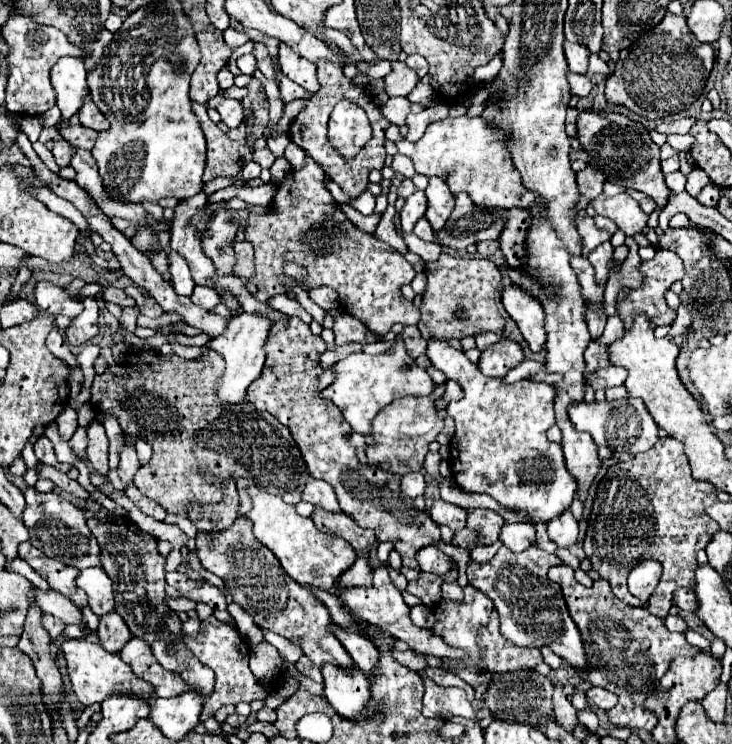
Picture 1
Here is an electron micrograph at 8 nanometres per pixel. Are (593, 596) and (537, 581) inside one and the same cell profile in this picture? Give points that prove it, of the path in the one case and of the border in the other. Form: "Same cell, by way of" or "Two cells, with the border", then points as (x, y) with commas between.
Two cells, with the border (561, 564), (553, 566), (548, 571), (547, 576), (560, 584), (568, 611), (582, 634), (589, 671), (581, 674)

